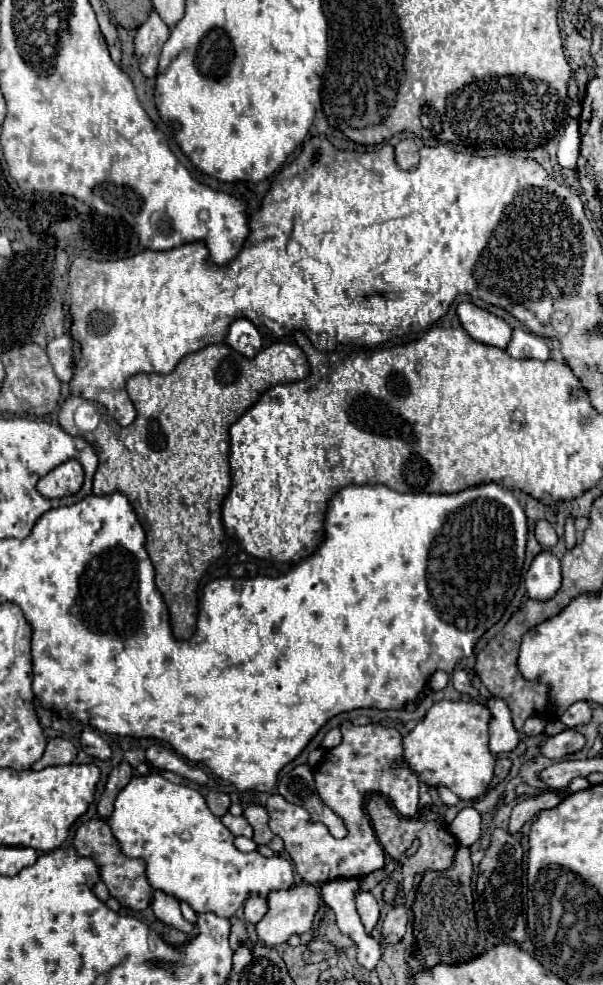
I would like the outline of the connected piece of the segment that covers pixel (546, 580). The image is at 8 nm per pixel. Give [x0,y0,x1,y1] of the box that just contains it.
[524,552,562,600]

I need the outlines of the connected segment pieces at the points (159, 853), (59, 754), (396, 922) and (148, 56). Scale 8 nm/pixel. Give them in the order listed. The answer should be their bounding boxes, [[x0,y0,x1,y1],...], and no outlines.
[[108,774,294,918],[32,738,76,770],[382,904,408,944],[134,12,170,78]]

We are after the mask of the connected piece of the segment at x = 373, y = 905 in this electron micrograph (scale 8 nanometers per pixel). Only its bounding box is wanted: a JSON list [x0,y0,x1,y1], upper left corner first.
[358,892,380,934]

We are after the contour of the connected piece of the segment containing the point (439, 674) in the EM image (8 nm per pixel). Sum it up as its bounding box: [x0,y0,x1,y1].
[428,670,448,690]

